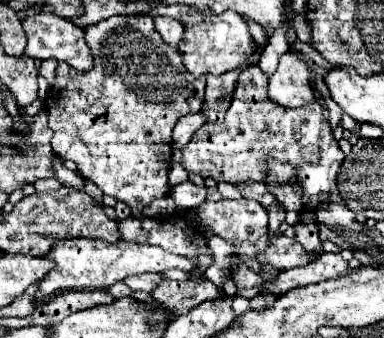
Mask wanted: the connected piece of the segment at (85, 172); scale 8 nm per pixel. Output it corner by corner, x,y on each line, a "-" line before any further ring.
113,16
85,28
87,44
95,54
95,70
79,72
67,64
59,64
55,86
49,90
45,108
49,112
49,128
53,130
51,146
61,160
73,160
77,172
99,186
103,194
125,202
135,218
143,218
143,210
157,198
169,194
167,170
171,164
172,132
177,120
185,114
201,110
205,78
191,78
177,50
171,50
159,38
149,16

